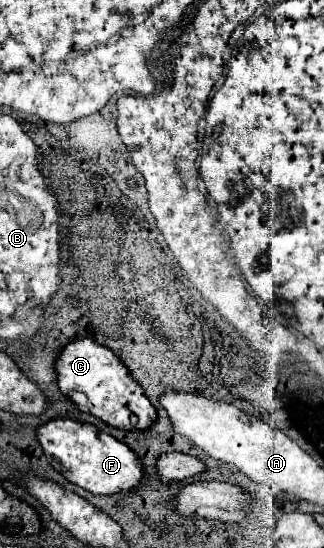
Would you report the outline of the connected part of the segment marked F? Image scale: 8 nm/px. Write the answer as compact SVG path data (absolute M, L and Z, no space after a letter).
M54 419L38 429L38 441L44 447L44 455L50 465L60 471L70 483L90 491L92 495L116 495L138 491L144 479L144 465L140 457L124 443L108 433L98 431L94 425Z

